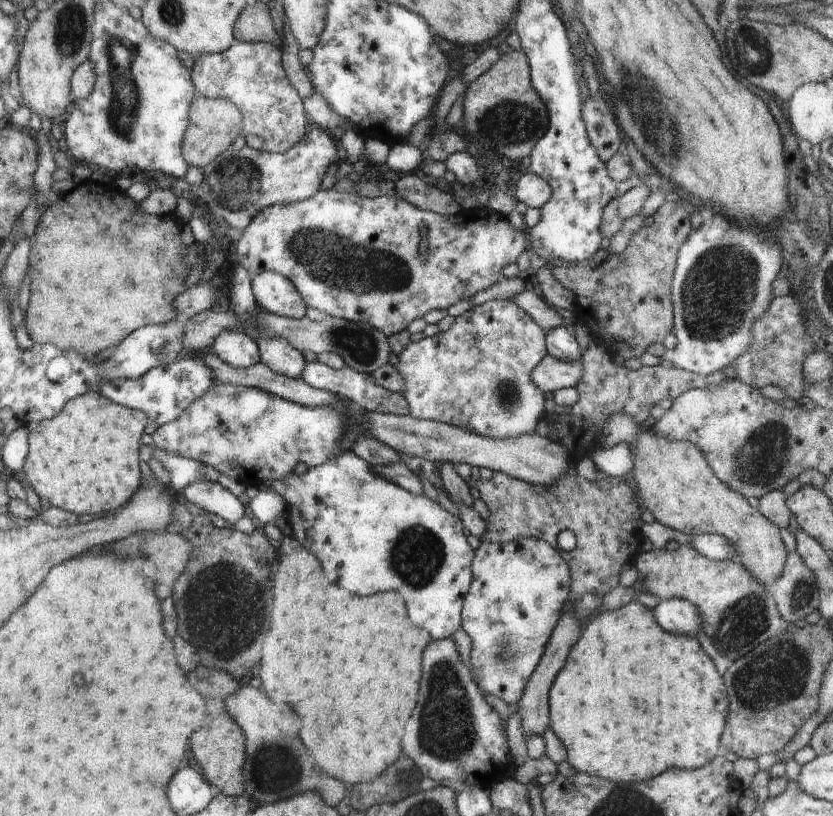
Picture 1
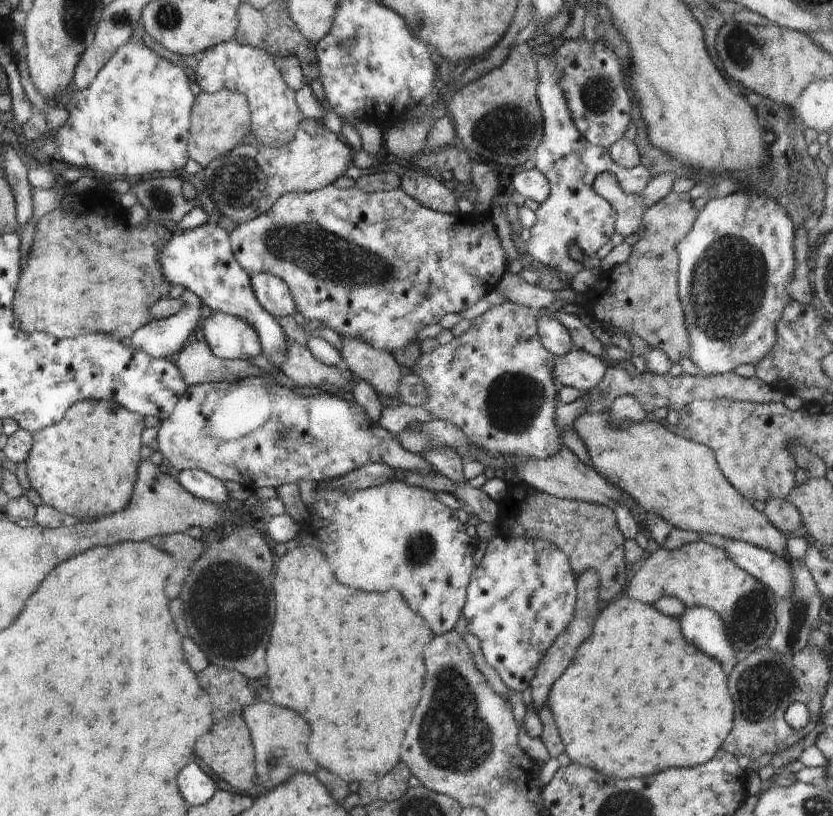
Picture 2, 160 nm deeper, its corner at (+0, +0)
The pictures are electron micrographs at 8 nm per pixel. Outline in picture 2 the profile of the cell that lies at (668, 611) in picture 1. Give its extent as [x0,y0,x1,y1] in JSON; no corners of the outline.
[678,607,736,664]

